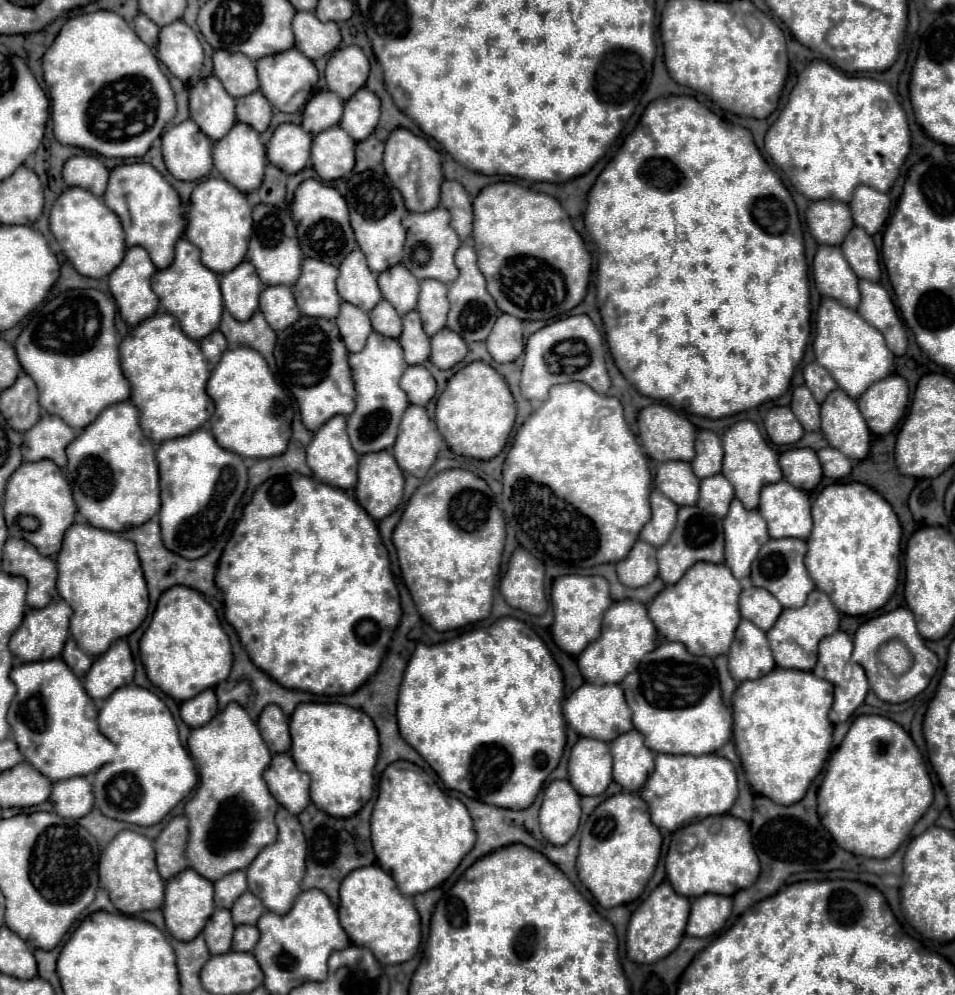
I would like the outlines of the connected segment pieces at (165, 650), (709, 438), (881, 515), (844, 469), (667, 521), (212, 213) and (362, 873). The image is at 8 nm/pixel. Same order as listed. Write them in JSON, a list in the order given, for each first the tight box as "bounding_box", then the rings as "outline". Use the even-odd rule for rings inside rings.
[{"bounding_box":[139,586,233,702],"outline":[[[173,586],[161,594],[139,646],[141,662],[149,680],[179,702],[185,702],[205,688],[213,688],[223,682],[233,664],[229,636],[223,632],[215,608],[201,592],[187,586]]]},{"bounding_box":[691,430,723,478],"outline":[[[699,430],[695,440],[697,456],[693,458],[691,466],[697,478],[709,478],[721,472],[723,464],[723,448],[721,438],[711,430]]]},{"bounding_box":[805,484,901,616],"outline":[[[831,484],[815,498],[813,532],[807,540],[805,566],[817,590],[825,592],[847,616],[883,608],[893,596],[901,570],[901,524],[891,504],[865,484]]]},{"bounding_box":[817,446,853,480],"outline":[[[827,446],[827,448],[819,450],[817,456],[819,456],[819,462],[821,462],[821,466],[823,466],[823,474],[825,474],[827,478],[841,480],[841,478],[845,478],[845,476],[851,474],[853,462],[851,462],[845,454],[837,452],[837,448],[829,448],[829,446]]]},{"bounding_box":[639,492,677,546],"outline":[[[651,492],[651,510],[653,516],[651,520],[645,524],[645,528],[641,530],[639,538],[653,544],[653,546],[661,546],[669,540],[675,524],[677,524],[677,504],[673,504],[665,494],[661,492]]]},{"bounding_box":[185,178,253,274],"outline":[[[207,178],[201,182],[191,196],[191,206],[187,210],[187,230],[185,236],[201,250],[201,262],[215,274],[233,270],[241,260],[245,260],[249,236],[253,232],[251,206],[243,192],[237,192],[233,184],[225,178]]]},{"bounding_box":[339,864,421,964],"outline":[[[377,864],[357,868],[341,882],[339,920],[351,942],[365,946],[381,964],[401,964],[415,956],[421,944],[421,918],[413,898],[403,896],[395,880]]]}]

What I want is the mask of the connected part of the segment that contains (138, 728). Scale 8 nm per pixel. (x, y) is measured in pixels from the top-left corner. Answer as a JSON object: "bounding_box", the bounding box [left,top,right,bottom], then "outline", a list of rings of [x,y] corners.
{"bounding_box":[93,684,195,826],"outline":[[[129,684],[113,692],[99,710],[99,730],[117,746],[117,758],[93,776],[95,806],[105,816],[153,826],[195,788],[195,764],[179,740],[177,724],[165,702],[147,688]]]}

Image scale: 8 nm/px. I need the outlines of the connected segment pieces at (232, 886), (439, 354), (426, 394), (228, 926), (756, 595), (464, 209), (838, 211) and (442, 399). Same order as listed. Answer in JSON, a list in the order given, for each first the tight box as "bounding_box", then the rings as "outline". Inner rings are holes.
[{"bounding_box":[215,870,247,908],"outline":[[[243,870],[231,872],[215,882],[215,908],[231,908],[233,900],[247,890],[247,878]]]},{"bounding_box":[429,328,467,370],"outline":[[[443,328],[431,338],[431,358],[429,360],[439,370],[453,368],[457,362],[465,358],[465,354],[467,354],[465,340],[461,340],[461,336],[457,336],[449,328]]]},{"bounding_box":[401,366,437,406],"outline":[[[409,366],[401,378],[401,388],[407,392],[409,402],[417,406],[427,406],[437,392],[435,378],[425,366]]]},{"bounding_box":[203,910,235,954],"outline":[[[215,910],[203,928],[203,936],[211,954],[225,954],[231,950],[231,938],[235,932],[235,924],[231,920],[229,910]]]},{"bounding_box":[739,586,783,632],"outline":[[[755,586],[741,592],[739,610],[745,620],[753,622],[765,632],[777,622],[777,616],[783,612],[779,600],[771,592],[765,592],[765,588]]]},{"bounding_box":[441,180,473,240],"outline":[[[445,180],[441,186],[441,206],[451,212],[451,226],[461,236],[461,240],[471,238],[473,232],[473,208],[471,208],[471,196],[467,190],[455,182]]]},{"bounding_box":[805,200,853,246],"outline":[[[817,200],[805,212],[807,228],[817,244],[839,246],[849,228],[853,228],[851,210],[839,200]]]},{"bounding_box":[435,362,515,460],"outline":[[[471,362],[447,382],[437,402],[435,424],[455,454],[491,460],[507,446],[515,416],[515,400],[505,378],[485,362]]]}]

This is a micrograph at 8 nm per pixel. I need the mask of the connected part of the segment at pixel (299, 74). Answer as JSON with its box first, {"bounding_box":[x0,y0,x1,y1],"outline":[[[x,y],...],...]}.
{"bounding_box":[257,48,317,114],"outline":[[[297,48],[257,60],[257,76],[261,82],[259,90],[265,92],[265,98],[277,110],[289,112],[289,114],[297,112],[307,102],[307,98],[311,96],[311,92],[317,84],[317,68],[315,68],[313,60],[309,60],[307,56],[301,56],[301,52],[297,52]]]}

